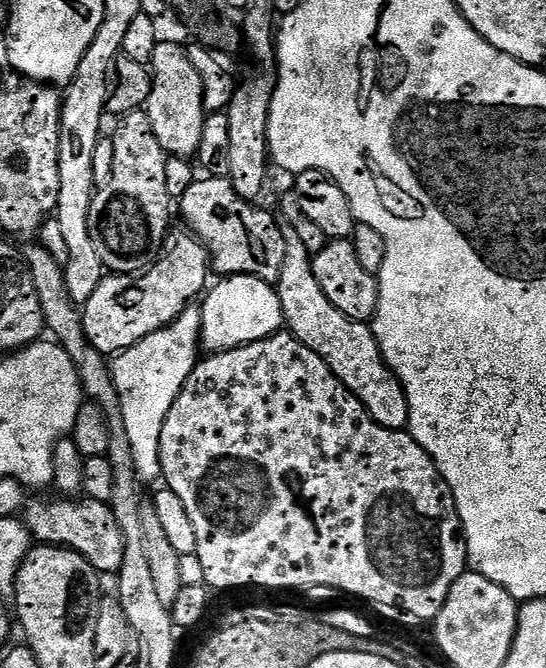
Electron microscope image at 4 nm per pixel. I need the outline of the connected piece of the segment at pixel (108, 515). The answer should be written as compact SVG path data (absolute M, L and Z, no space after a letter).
M57 498L58 500L48 502L31 502L25 507L24 523L31 533L31 537L40 544L49 544L57 547L65 547L71 551L76 551L82 554L90 562L93 569L100 573L115 575L119 573L121 564L123 564L124 541L122 539L122 531L115 521L113 512L110 506L101 500L85 499L85 504L72 498Z

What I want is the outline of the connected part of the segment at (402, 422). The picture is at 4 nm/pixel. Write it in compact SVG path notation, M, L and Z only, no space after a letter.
M285 259L274 287L284 312L287 331L301 340L305 349L313 357L319 358L324 367L332 371L360 399L374 422L378 422L383 428L407 429L408 403L404 388L384 363L371 327L367 323L346 318L342 310L332 305L330 298L322 294L322 286L318 286L307 259Z

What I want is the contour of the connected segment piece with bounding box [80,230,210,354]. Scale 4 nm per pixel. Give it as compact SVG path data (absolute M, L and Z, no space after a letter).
M169 231L160 255L143 272L139 274L105 275L104 280L98 286L98 290L94 290L94 294L90 294L90 298L82 305L80 320L81 326L84 328L84 336L89 340L90 346L94 350L103 354L117 354L128 347L132 347L140 339L154 334L158 329L166 327L177 319L180 313L193 303L192 299L196 295L199 297L209 287L210 268L208 263L210 257L191 231L183 231Z

